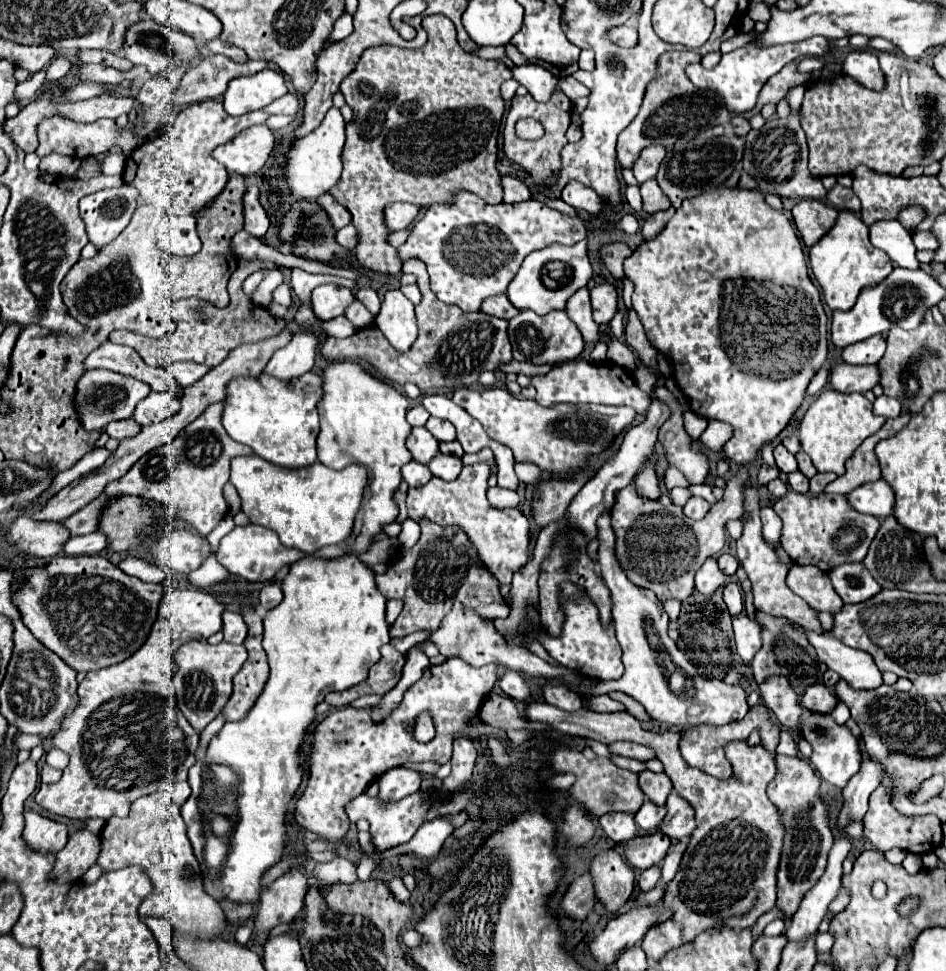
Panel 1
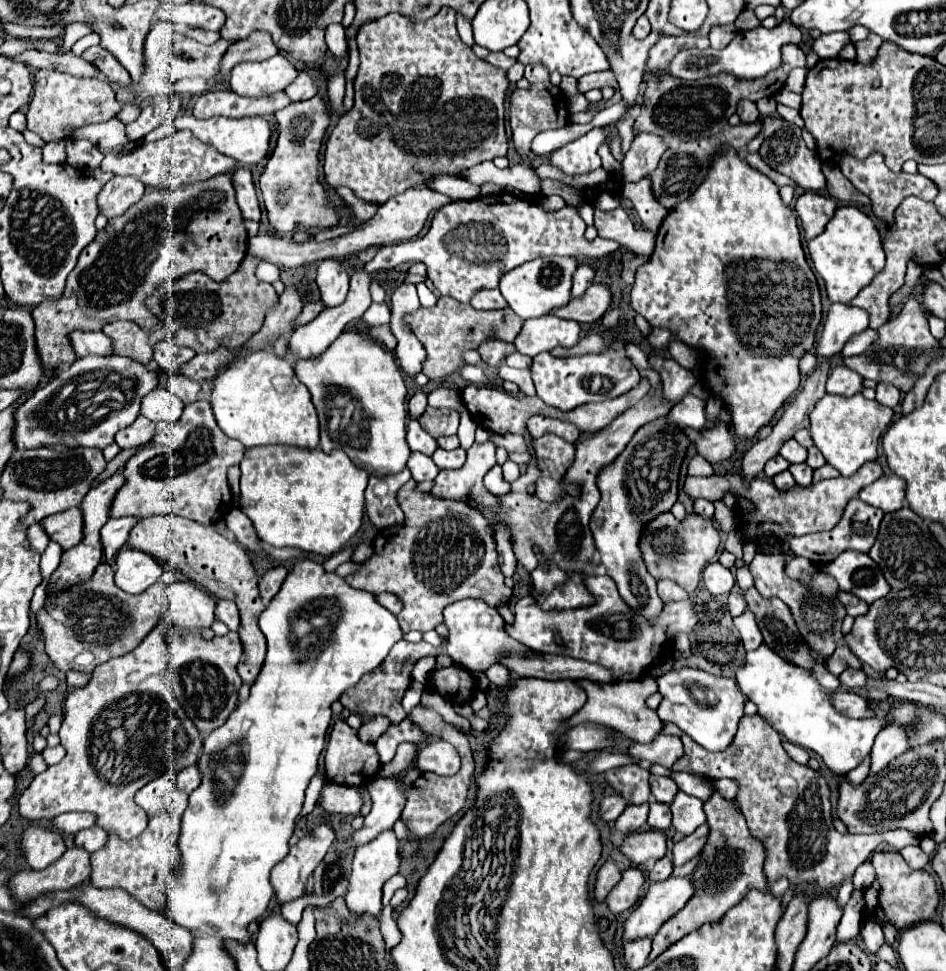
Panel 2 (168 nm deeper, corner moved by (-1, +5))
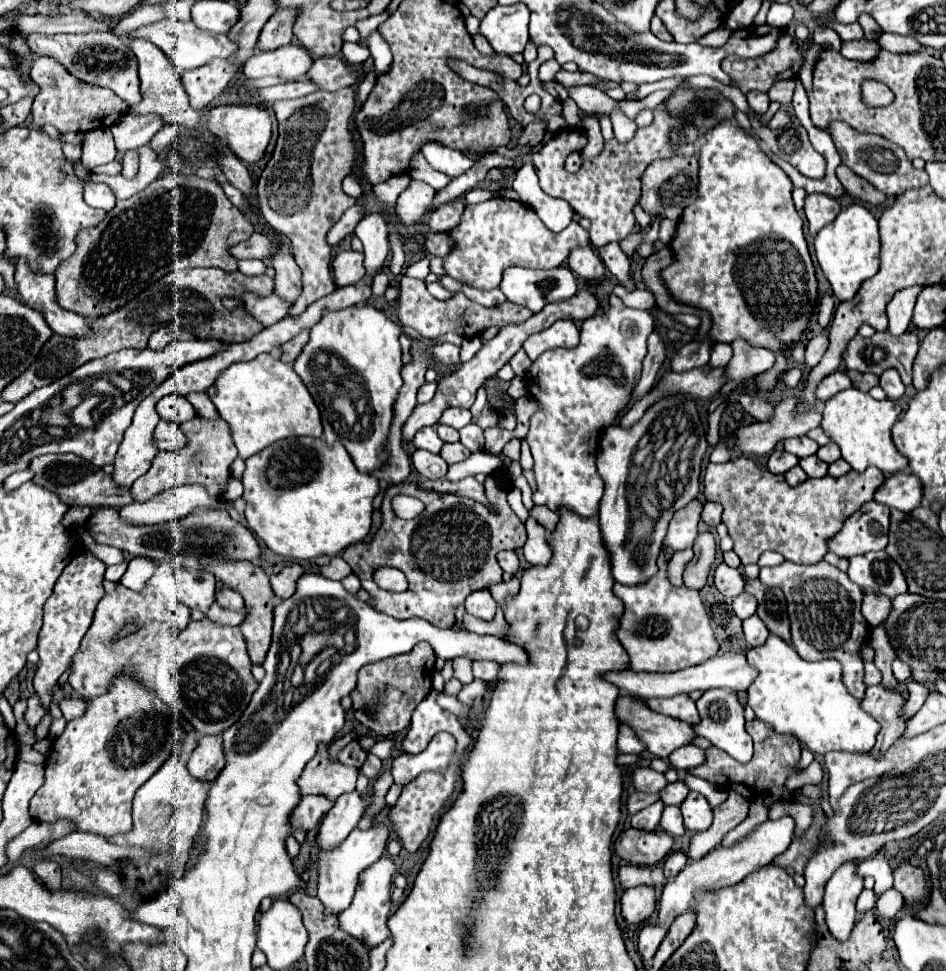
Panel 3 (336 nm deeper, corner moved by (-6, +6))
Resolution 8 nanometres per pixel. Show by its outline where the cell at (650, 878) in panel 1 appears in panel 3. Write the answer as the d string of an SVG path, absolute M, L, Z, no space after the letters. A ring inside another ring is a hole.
M672 852L672 854L666 858L666 862L664 862L664 876L666 876L668 880L672 880L672 878L678 876L678 872L686 866L686 862L688 862L688 858L686 858L684 852Z

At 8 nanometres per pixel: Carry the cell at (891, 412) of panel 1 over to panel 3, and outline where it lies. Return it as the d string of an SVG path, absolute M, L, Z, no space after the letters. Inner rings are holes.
M886 370L880 376L880 386L884 388L884 392L888 394L890 400L898 400L904 394L904 384L902 384L900 374L896 370Z

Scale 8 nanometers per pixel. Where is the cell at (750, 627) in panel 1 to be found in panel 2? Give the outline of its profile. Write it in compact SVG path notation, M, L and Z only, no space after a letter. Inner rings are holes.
M745 609L739 617L733 619L737 631L741 633L741 641L745 645L745 651L751 651L751 649L757 649L761 643L763 643L763 637L761 637L761 631L757 627L757 621L755 621L755 615Z

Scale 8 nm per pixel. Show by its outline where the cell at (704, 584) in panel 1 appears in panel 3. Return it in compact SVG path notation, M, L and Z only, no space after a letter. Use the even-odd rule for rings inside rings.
M720 564L714 572L714 586L728 598L736 598L744 590L744 576L740 570L730 568L726 564Z

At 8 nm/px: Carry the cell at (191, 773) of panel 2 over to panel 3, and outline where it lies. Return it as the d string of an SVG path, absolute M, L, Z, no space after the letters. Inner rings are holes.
M200 736L198 744L188 760L188 770L198 780L216 780L220 770L224 768L224 750L222 736Z

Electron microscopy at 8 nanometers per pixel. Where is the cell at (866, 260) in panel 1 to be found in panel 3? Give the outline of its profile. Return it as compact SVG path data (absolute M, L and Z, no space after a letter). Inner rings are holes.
M852 204L842 210L834 222L824 226L814 238L814 250L818 264L828 278L834 296L844 302L852 300L858 292L860 284L872 278L880 268L880 234L878 234L878 220L872 212L868 212L860 204Z

